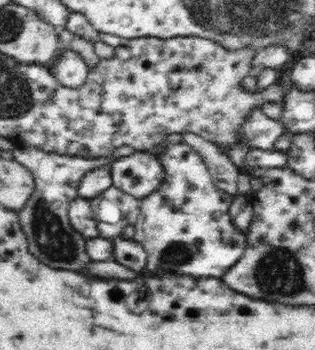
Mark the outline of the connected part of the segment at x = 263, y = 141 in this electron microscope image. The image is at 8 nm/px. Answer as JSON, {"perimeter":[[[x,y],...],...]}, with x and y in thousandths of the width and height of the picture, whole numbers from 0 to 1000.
{"perimeter":[[[825,306],[800,317],[800,329],[781,340],[781,351],[768,357],[768,377],[781,409],[797,423],[822,423],[835,429],[870,429],[876,403],[911,380],[898,351],[870,346],[844,334]]]}

